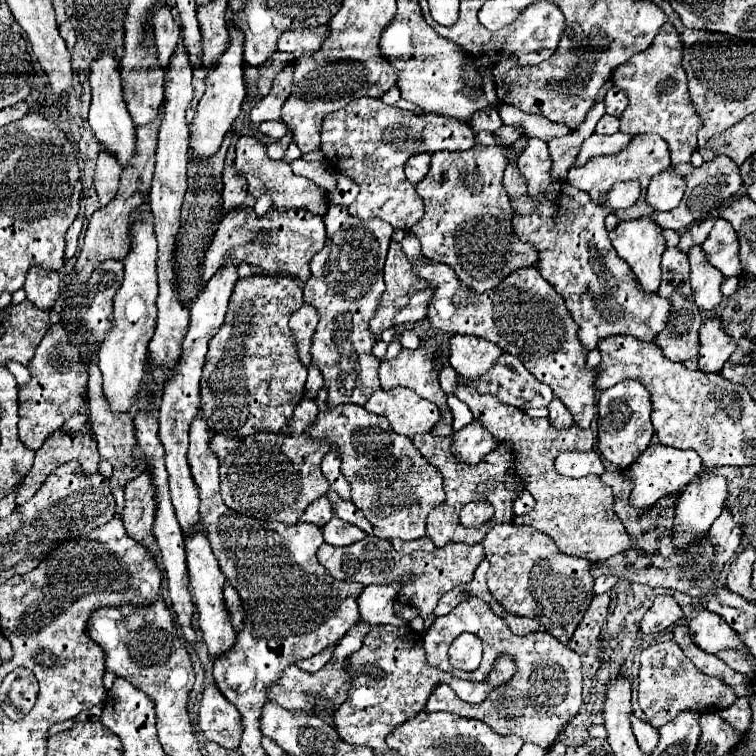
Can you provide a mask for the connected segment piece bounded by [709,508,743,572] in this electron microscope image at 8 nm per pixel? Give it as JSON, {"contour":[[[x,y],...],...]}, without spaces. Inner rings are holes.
{"contour":[[[723,508],[721,516],[713,522],[713,526],[709,530],[709,542],[715,544],[717,554],[719,554],[717,566],[715,566],[717,572],[721,572],[725,562],[729,562],[733,558],[735,550],[741,544],[741,536],[743,536],[743,528],[733,522],[731,508]]]}

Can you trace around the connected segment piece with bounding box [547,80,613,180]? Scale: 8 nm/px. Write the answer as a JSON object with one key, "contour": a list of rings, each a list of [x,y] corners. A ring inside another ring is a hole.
{"contour":[[[611,80],[603,86],[599,98],[597,98],[597,104],[591,108],[591,112],[587,114],[585,122],[573,132],[573,134],[567,134],[563,138],[551,138],[547,142],[549,146],[549,152],[551,152],[551,160],[553,160],[553,168],[551,168],[551,176],[553,180],[565,180],[567,178],[567,168],[573,164],[577,152],[579,152],[579,146],[581,142],[591,136],[595,132],[595,124],[599,122],[599,118],[605,114],[605,104],[603,104],[603,96],[605,92],[611,88]]]}

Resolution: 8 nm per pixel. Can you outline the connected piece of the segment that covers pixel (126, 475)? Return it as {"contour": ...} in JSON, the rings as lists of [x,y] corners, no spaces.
{"contour":[[[89,360],[89,392],[87,392],[87,398],[89,398],[89,418],[91,418],[89,422],[91,422],[91,430],[93,430],[93,436],[95,436],[97,446],[99,446],[101,458],[113,464],[111,488],[115,488],[115,486],[123,486],[129,480],[133,480],[139,474],[143,474],[145,472],[145,464],[137,462],[133,458],[135,428],[133,428],[131,414],[129,412],[125,412],[125,414],[111,412],[111,404],[107,404],[107,398],[105,398],[101,388],[103,388],[101,386],[101,372],[99,372],[99,366],[97,366],[97,360]]]}

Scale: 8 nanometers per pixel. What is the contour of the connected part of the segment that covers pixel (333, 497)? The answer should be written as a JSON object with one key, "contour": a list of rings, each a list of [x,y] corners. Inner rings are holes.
{"contour":[[[329,490],[327,496],[329,496],[329,500],[331,500],[331,504],[333,504],[333,508],[341,520],[347,520],[347,522],[363,528],[363,532],[371,532],[369,520],[363,516],[363,512],[359,512],[359,508],[355,508],[355,504],[341,500],[333,490]]]}

